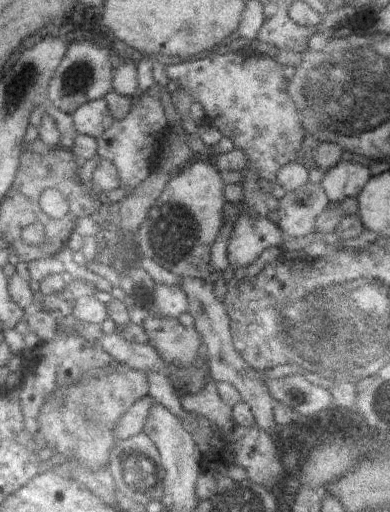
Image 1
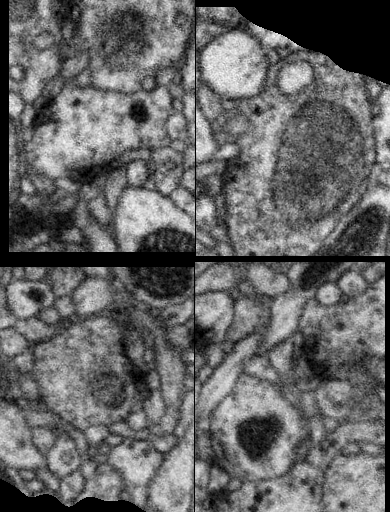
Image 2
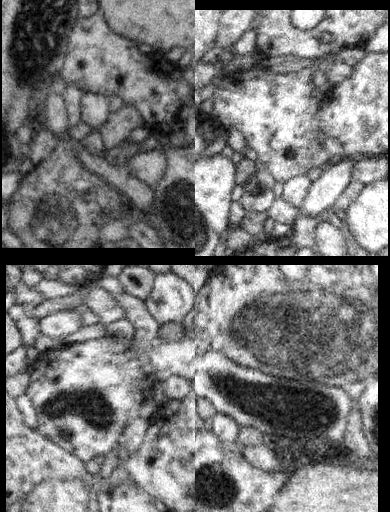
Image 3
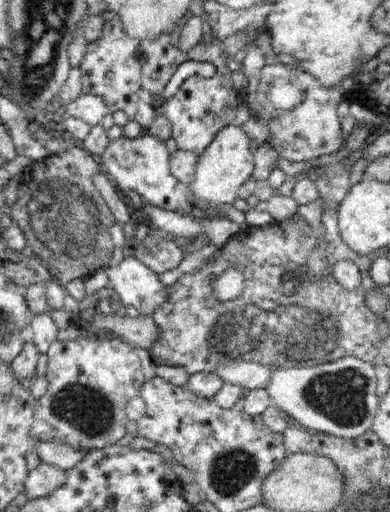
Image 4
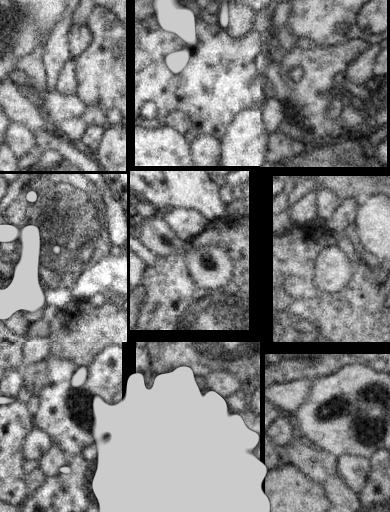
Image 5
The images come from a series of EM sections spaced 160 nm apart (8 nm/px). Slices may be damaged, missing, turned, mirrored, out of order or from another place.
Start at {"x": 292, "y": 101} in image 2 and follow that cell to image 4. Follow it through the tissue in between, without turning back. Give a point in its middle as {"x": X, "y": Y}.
{"x": 293, "y": 322}

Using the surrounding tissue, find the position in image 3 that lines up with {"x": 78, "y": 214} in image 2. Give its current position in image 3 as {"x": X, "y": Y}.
{"x": 175, "y": 123}

